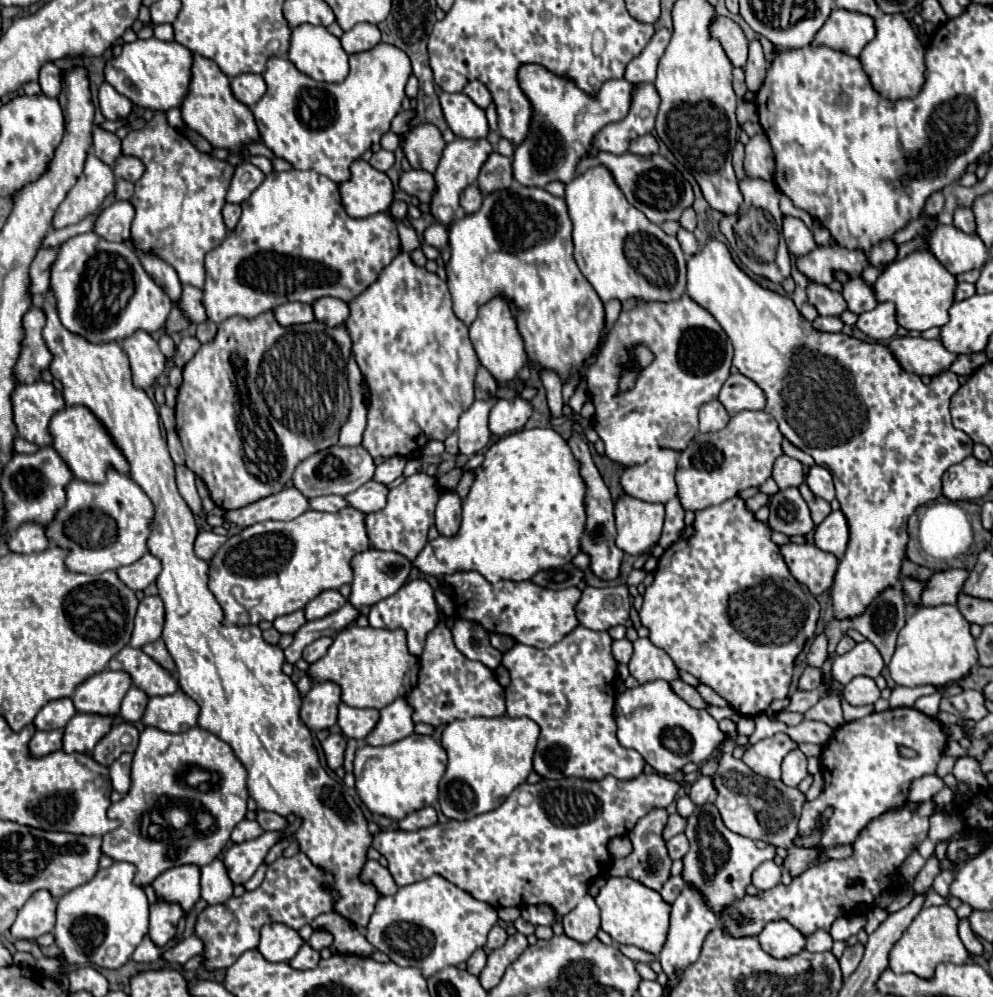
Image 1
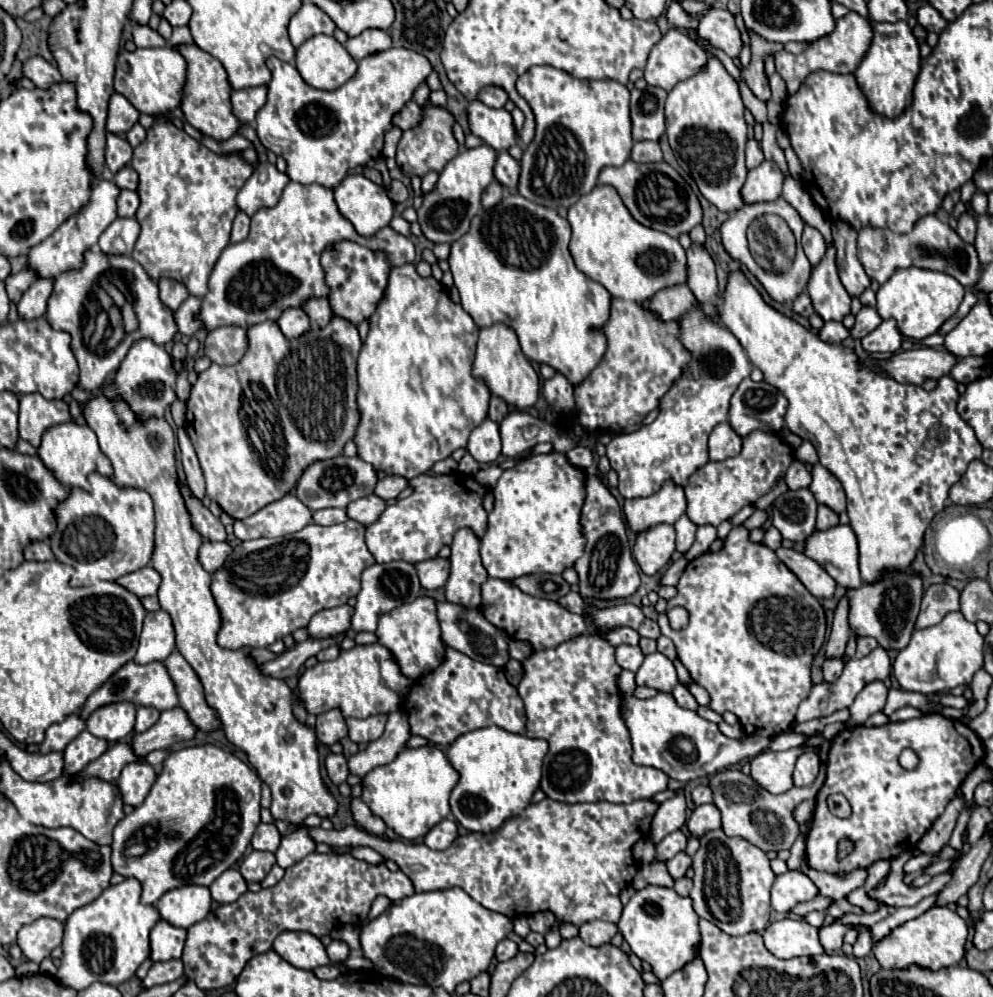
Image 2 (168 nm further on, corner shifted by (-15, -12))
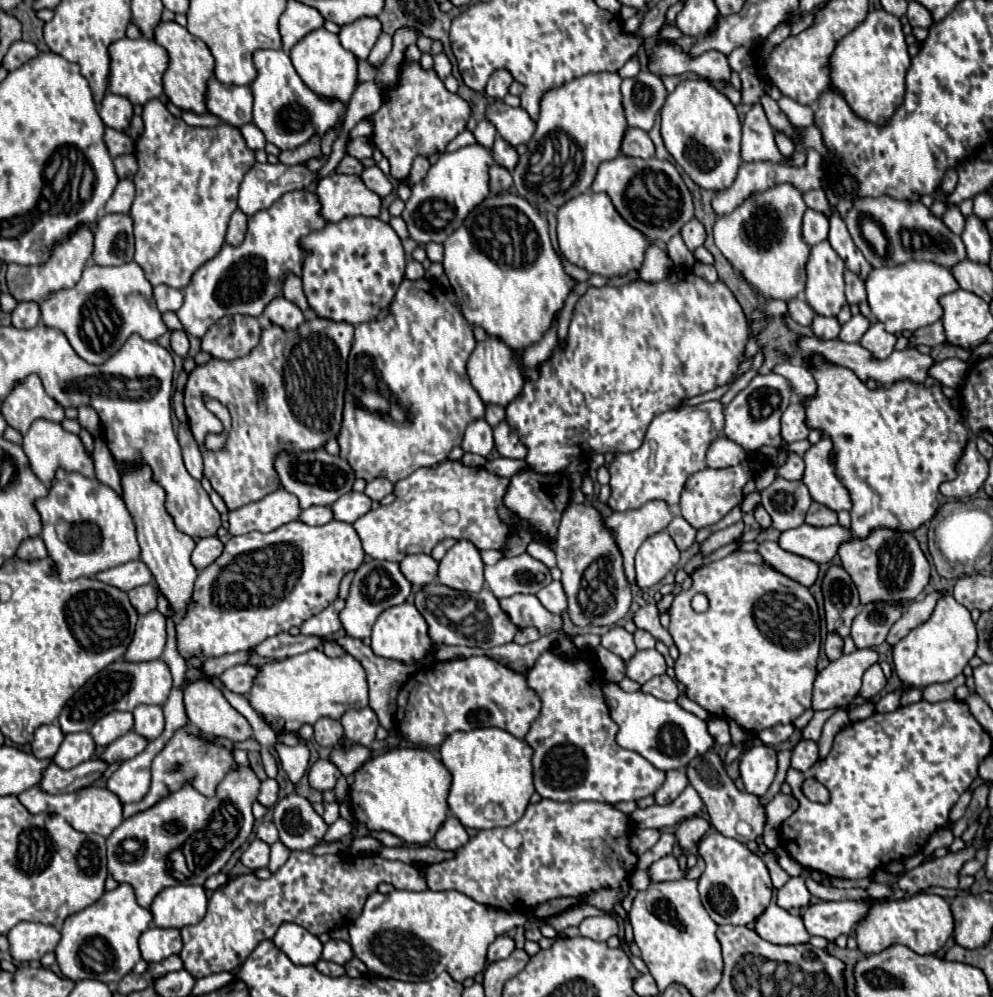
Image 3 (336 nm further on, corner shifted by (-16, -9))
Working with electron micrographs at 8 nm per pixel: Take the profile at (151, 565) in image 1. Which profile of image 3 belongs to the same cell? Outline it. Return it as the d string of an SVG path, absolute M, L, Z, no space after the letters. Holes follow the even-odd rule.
M132 560L132 562L126 562L126 564L114 566L112 570L102 570L100 574L96 574L96 578L100 582L116 586L124 592L152 582L152 574L150 574L148 566L144 566L142 560Z

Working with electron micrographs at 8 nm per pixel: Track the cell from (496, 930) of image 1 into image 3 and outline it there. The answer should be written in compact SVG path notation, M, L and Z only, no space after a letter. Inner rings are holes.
M498 936L490 946L488 946L488 962L496 962L496 960L504 960L512 954L514 950L514 940L510 936Z

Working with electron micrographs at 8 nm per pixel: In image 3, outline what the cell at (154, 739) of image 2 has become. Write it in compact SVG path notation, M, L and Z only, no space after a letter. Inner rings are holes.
M128 732L122 738L118 738L116 742L112 742L98 758L106 764L114 764L114 762L124 762L134 758L136 754L140 754L144 748L148 746L148 740L144 740L142 736L138 736L136 732Z

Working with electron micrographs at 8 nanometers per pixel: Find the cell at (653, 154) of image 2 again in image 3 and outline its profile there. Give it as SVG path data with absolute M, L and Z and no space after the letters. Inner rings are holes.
M628 126L624 132L624 138L622 138L620 152L624 156L634 156L634 158L652 158L654 144L644 130L636 130L636 128Z

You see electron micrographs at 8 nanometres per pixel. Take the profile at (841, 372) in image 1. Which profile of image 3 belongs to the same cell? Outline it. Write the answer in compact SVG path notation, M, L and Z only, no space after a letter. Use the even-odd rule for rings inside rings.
M820 356L812 358L810 372L816 378L818 392L814 398L800 402L806 404L808 426L818 428L822 436L830 436L834 442L836 474L850 490L854 504L850 510L854 536L864 538L870 530L880 526L914 532L936 514L940 506L938 486L956 476L954 466L970 438L966 426L960 422L960 414L950 406L938 382L930 388L914 382L896 382L886 388L870 390L852 370L828 364Z

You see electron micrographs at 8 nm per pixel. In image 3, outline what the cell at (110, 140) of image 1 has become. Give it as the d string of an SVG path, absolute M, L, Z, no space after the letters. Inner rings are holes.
M106 128L104 142L106 142L108 152L110 152L112 158L116 158L116 156L120 156L120 154L132 154L132 152L134 152L134 140L132 140L126 132Z

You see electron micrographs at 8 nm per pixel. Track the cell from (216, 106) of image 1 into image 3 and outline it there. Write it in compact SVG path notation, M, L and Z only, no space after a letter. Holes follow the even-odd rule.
M158 22L158 26L154 28L154 42L160 44L168 52L168 58L170 58L168 68L164 72L164 92L170 98L170 102L176 104L180 110L192 110L196 114L204 114L206 112L206 100L204 100L206 82L214 74L214 58L208 46L176 22Z

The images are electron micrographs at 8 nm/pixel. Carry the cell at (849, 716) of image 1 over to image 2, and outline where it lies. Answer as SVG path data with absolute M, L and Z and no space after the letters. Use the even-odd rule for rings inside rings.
M835 525L827 531L815 531L805 543L805 555L815 559L845 589L859 589L857 537L851 525Z

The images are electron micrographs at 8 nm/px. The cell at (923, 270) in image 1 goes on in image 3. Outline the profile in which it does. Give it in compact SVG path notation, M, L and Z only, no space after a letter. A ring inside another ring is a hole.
M906 262L890 268L872 268L864 284L872 314L878 318L878 322L884 324L890 334L900 334L904 330L914 332L922 326L930 326L940 320L942 306L938 298L958 288L958 282L954 280L952 272L934 262Z

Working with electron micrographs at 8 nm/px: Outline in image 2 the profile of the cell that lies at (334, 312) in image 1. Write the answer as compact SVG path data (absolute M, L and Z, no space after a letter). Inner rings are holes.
M311 299L311 301L305 303L303 309L307 311L309 319L311 319L313 323L317 323L319 327L327 325L327 323L335 317L335 313L333 313L333 309L331 309L331 303L329 303L327 299Z

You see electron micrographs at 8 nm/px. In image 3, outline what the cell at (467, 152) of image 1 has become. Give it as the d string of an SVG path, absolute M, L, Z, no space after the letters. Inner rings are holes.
M464 146L456 152L444 152L436 164L430 166L426 176L414 184L410 190L410 198L406 200L402 220L408 226L410 238L418 244L428 242L444 242L468 216L472 208L476 208L488 194L488 170L494 164L492 154L480 146Z

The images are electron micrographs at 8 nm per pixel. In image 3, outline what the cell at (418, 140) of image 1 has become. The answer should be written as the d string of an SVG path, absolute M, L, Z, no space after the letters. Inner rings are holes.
M402 62L400 64L400 72L398 72L398 82L394 88L384 90L384 100L378 112L366 116L366 120L370 120L374 124L370 142L374 144L374 148L378 148L390 162L390 176L396 180L406 180L412 168L412 162L416 156L430 156L434 152L444 152L446 144L456 138L460 132L466 130L466 122L470 118L472 110L470 104L460 98L454 92L448 92L442 78L434 72L434 70L424 70L420 66L420 62Z

